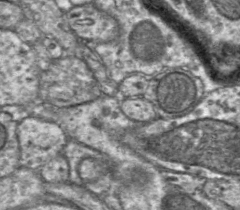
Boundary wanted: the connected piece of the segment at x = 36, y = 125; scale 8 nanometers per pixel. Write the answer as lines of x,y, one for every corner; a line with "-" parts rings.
34,116
19,119
17,137
20,147
20,167
36,171
61,154
69,140
56,121

